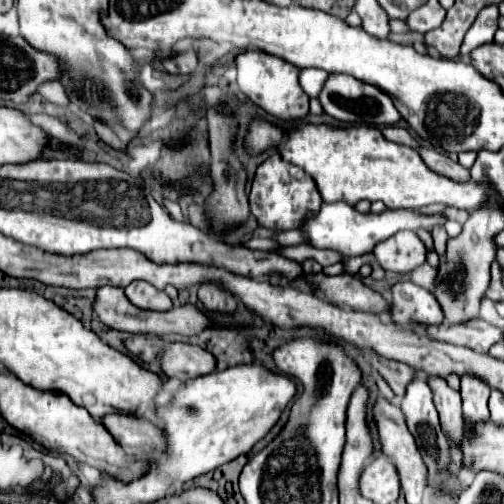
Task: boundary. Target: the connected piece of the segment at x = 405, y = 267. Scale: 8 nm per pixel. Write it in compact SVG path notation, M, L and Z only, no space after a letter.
M399 231L375 245L373 255L385 271L399 275L411 273L425 263L425 245L413 231Z

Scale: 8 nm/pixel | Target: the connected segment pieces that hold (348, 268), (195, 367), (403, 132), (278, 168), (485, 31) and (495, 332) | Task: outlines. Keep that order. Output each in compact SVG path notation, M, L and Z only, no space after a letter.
M369 253L369 255L363 255L363 257L347 257L347 259L343 261L343 271L355 277L355 275L359 273L359 267L365 265L365 263L369 263L371 259L373 259L371 253Z
M167 343L157 359L167 377L175 377L181 381L215 371L213 355L189 343Z
M389 125L389 127L383 127L381 129L381 133L383 133L383 137L385 139L389 139L389 141L395 141L395 143L403 143L403 145L409 145L409 147L417 147L417 141L409 135L409 131L407 129L403 129L403 127L397 127L397 125Z
M271 155L265 159L255 173L251 193L249 193L249 205L251 213L257 217L259 225L267 229L297 229L301 221L307 217L309 211L317 211L321 207L321 195L317 191L315 181L311 175L307 175L301 167L283 161L279 155Z
M495 5L485 7L475 23L471 25L471 29L465 35L465 41L461 45L461 57L469 57L469 53L481 45L493 43L493 35L497 31L497 21L499 21L499 11Z
M473 321L473 325L461 325L461 329L449 329L449 325L437 325L425 329L431 339L453 343L459 347L469 347L473 351L487 353L495 343L503 341L503 331L487 321Z

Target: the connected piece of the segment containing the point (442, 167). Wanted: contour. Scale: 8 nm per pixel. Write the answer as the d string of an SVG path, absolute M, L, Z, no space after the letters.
M419 147L417 149L419 157L423 159L423 163L433 169L435 173L441 173L445 177L451 177L455 181L465 181L465 179L471 179L469 177L469 171L465 167L461 167L457 161L453 161L451 157L435 151L435 149L429 149L429 147Z

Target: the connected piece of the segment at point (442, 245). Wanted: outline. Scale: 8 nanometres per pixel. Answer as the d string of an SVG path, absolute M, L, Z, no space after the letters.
M435 227L431 231L433 238L434 249L439 256L443 256L446 251L446 244L449 239L448 234L444 227Z

